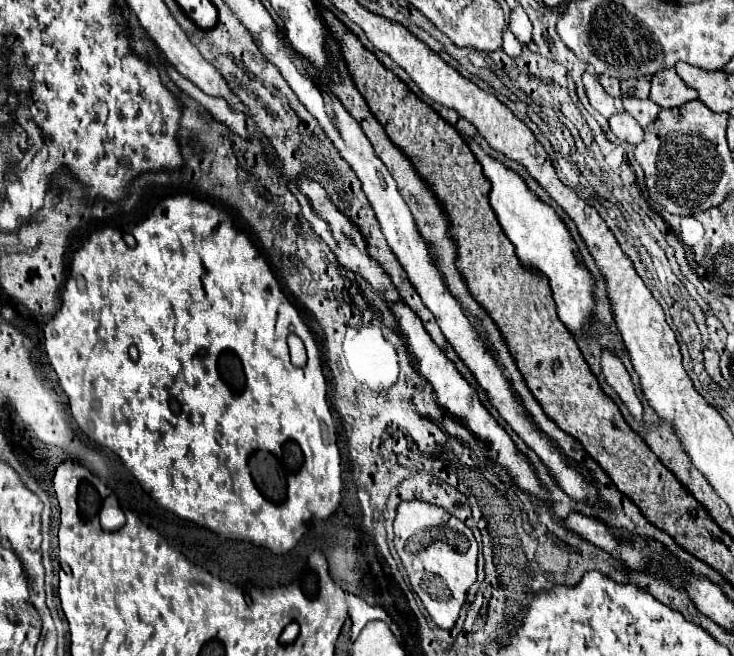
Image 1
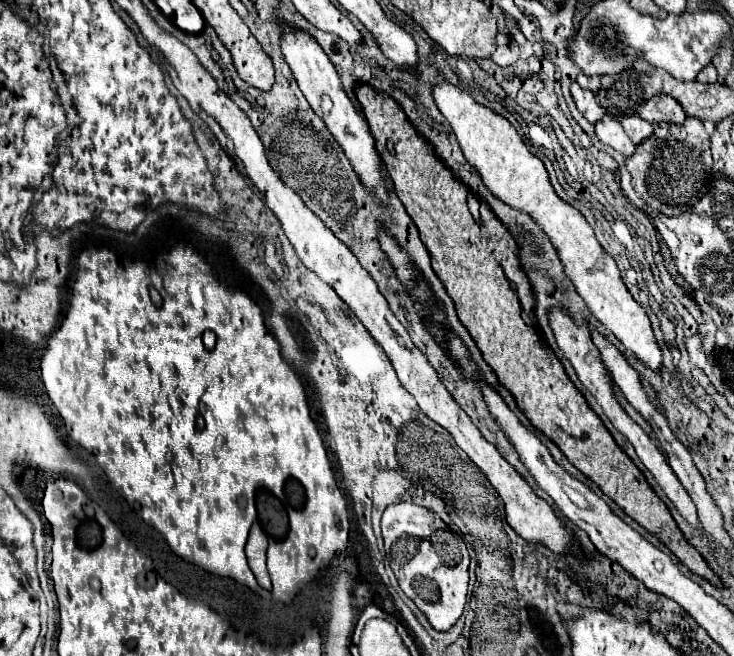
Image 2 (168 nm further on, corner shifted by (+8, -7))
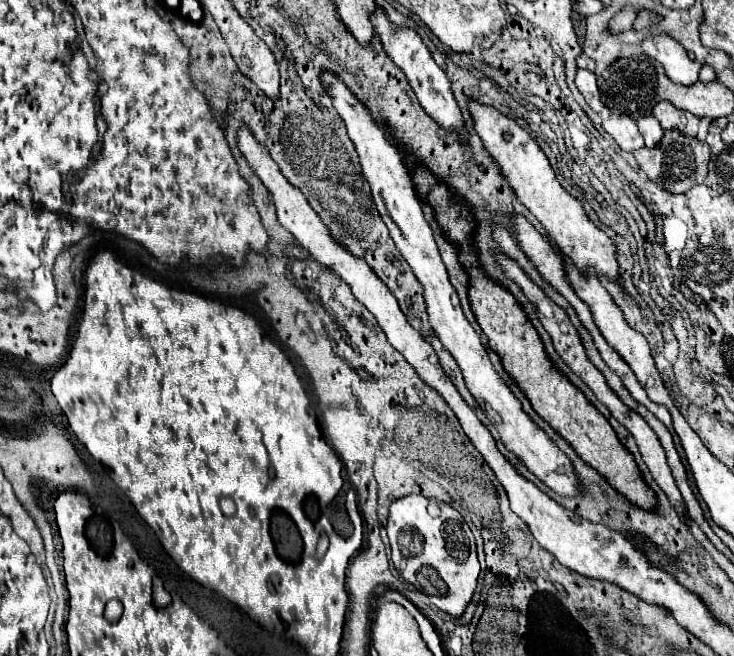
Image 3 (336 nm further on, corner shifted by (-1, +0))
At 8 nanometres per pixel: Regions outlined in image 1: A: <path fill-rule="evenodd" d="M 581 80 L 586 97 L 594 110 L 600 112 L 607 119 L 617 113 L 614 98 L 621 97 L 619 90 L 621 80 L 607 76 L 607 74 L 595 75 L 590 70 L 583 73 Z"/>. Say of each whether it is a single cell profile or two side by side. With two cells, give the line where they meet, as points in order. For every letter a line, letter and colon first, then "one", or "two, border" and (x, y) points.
A: two, border (597, 75), (597, 80), (603, 89), (614, 97)

